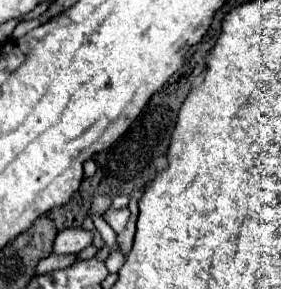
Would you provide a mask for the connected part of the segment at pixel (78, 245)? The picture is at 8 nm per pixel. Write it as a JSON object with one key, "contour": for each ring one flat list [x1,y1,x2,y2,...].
{"contour":[[67,228,57,234,53,254,79,254,87,246,91,246,93,236,83,228]]}

